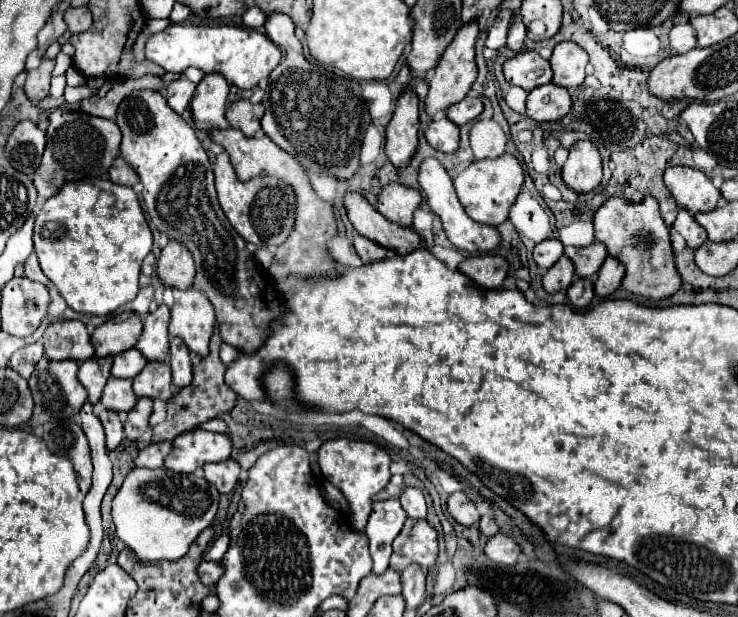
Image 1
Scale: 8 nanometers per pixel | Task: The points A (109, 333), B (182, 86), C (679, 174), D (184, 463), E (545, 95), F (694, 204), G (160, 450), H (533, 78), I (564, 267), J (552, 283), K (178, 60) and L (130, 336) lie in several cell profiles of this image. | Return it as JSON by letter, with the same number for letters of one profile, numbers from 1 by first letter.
{"A":1,"B":2,"C":3,"D":4,"E":5,"F":3,"G":6,"H":7,"I":8,"J":8,"K":9,"L":1}

